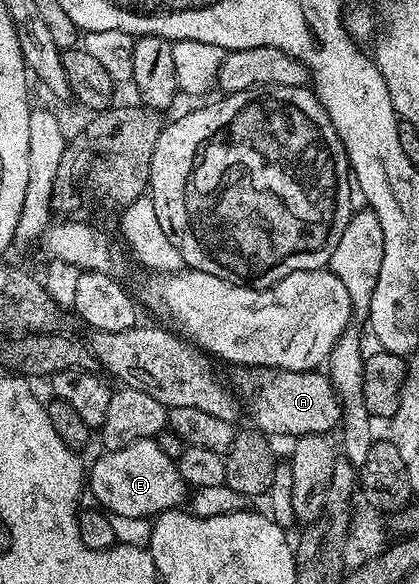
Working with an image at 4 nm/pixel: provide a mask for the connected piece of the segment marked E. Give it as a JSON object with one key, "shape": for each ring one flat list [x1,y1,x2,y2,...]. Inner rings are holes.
{"shape":[[155,439,135,440,113,452,105,451,93,462,86,476,92,496,101,509,122,518,155,518,171,508,180,508,189,499,190,488,185,484,177,461,159,448]]}

